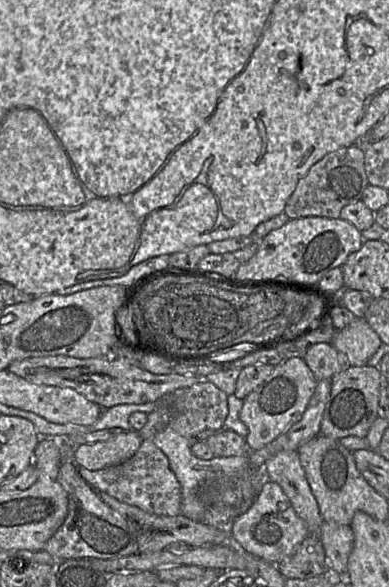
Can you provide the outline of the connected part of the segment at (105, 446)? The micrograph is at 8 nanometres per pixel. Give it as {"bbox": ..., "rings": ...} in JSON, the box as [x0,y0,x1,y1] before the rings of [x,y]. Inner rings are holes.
{"bbox":[73,431,142,471],"rings":[[[138,431],[123,432],[107,441],[77,446],[73,460],[78,467],[91,471],[101,470],[131,458],[142,442]]]}

